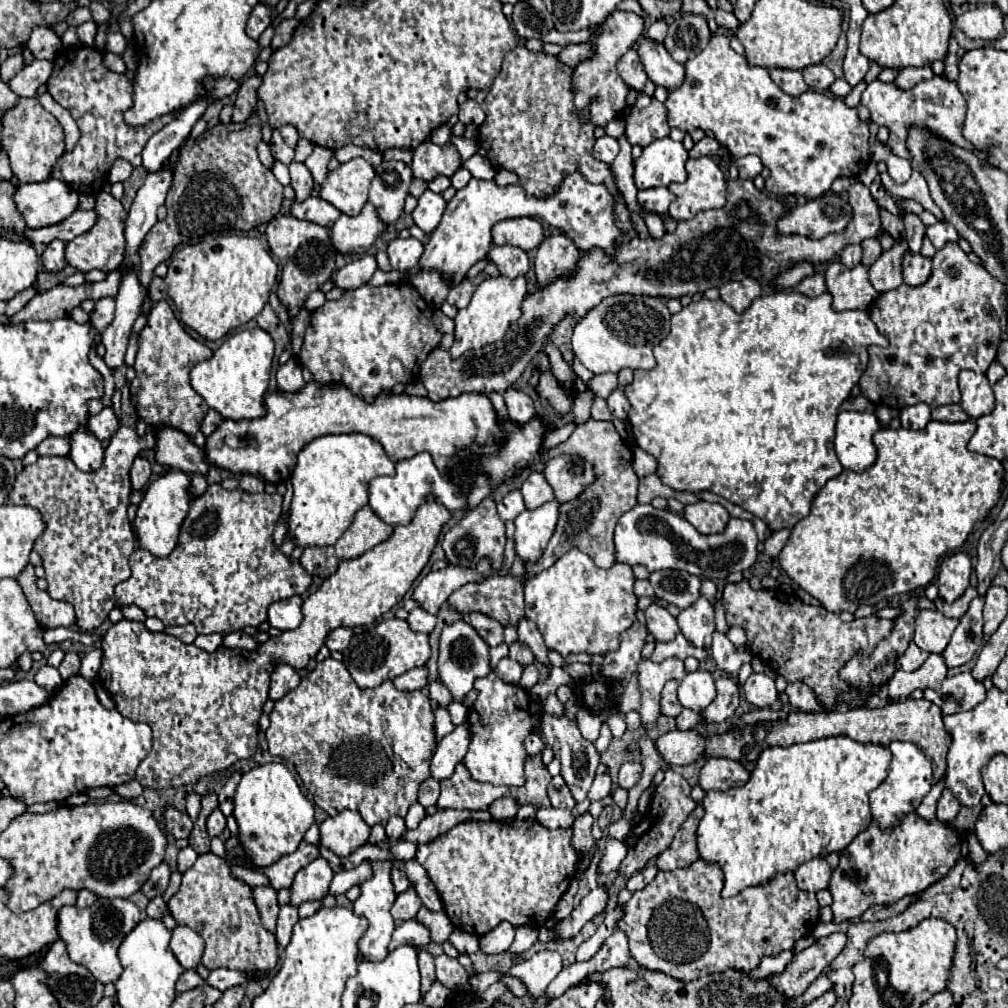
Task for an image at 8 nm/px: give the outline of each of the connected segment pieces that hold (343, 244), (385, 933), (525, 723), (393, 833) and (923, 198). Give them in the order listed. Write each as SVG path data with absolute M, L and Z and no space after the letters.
M366 203L362 211L354 217L340 215L340 219L330 229L330 239L338 253L342 255L362 255L378 235L386 229L386 223L378 219L378 213L372 203Z
M374 861L374 863L372 863L372 869L374 869L374 877L368 879L368 881L364 881L364 883L360 885L362 895L354 901L354 913L356 913L358 917L368 919L368 931L366 931L366 935L360 939L360 945L358 945L358 947L360 947L360 953L364 955L366 961L378 963L378 961L386 959L386 955L388 955L388 943L390 943L390 937L392 937L394 927L396 927L396 925L394 925L394 919L392 919L392 915L390 915L390 907L392 907L392 903L394 903L394 899L396 899L396 893L394 893L394 885L392 885L392 881L390 881L392 863L390 863L390 861L386 861L386 863Z
M494 671L476 681L478 699L468 715L468 725L472 729L472 743L464 757L476 781L486 781L492 785L524 785L524 737L532 733L540 723L540 703L536 697L528 695L518 685L506 685Z
M392 817L392 819L386 823L386 835L388 835L388 839L390 839L392 843L398 841L398 839L402 839L404 831L406 831L406 825L404 825L404 819L402 819L402 817Z
M886 171L880 175L880 179L882 179L884 189L886 189L892 197L896 197L896 199L914 199L914 201L918 201L924 209L932 211L940 221L944 219L942 211L940 211L940 209L936 207L936 203L930 199L928 185L926 185L926 181L922 179L922 175L920 175L918 171L912 171L912 177L910 177L908 183L904 183L904 185L896 185Z

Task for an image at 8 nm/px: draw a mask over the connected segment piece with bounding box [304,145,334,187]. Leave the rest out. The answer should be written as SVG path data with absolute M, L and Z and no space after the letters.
M314 147L312 155L304 161L304 165L310 169L312 177L314 177L314 185L322 185L328 177L328 161L332 159L334 151L332 149L326 149L326 147Z

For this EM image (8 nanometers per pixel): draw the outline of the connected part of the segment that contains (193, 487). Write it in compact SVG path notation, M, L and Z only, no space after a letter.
M194 473L192 479L190 479L190 495L192 495L192 497L198 497L198 495L202 495L202 493L206 491L206 487L208 487L206 477Z

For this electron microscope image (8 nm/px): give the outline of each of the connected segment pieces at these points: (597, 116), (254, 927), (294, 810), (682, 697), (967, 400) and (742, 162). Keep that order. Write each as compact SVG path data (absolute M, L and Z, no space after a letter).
M614 11L602 27L602 33L594 39L594 57L590 61L580 63L578 67L574 67L574 101L578 111L590 119L594 125L604 127L608 125L612 119L620 117L624 103L626 103L626 93L628 87L626 83L620 79L618 71L616 71L616 61L630 49L634 47L644 35L644 17L636 15L636 13L622 13L622 11Z
M210 851L198 855L196 863L182 875L182 885L176 891L176 895L172 895L172 899L168 901L168 909L178 925L186 925L196 933L200 933L200 937L206 943L202 965L208 969L226 967L226 969L240 969L240 971L268 971L278 963L276 937L270 931L266 931L260 921L258 909L252 897L252 887L246 885L244 881L238 881L230 873L230 865L222 857Z
M268 763L242 775L234 793L234 817L244 851L258 867L270 867L282 855L294 853L314 823L314 805L302 795L284 763Z
M702 669L688 673L678 687L678 701L682 703L682 707L688 707L692 711L702 711L714 701L714 697L716 697L714 679L708 671Z
M962 371L958 375L958 385L960 385L960 393L962 393L960 405L972 419L992 413L994 393L992 393L992 387L984 373Z
M746 155L746 157L736 159L736 167L738 167L740 179L754 179L764 169L758 155Z

